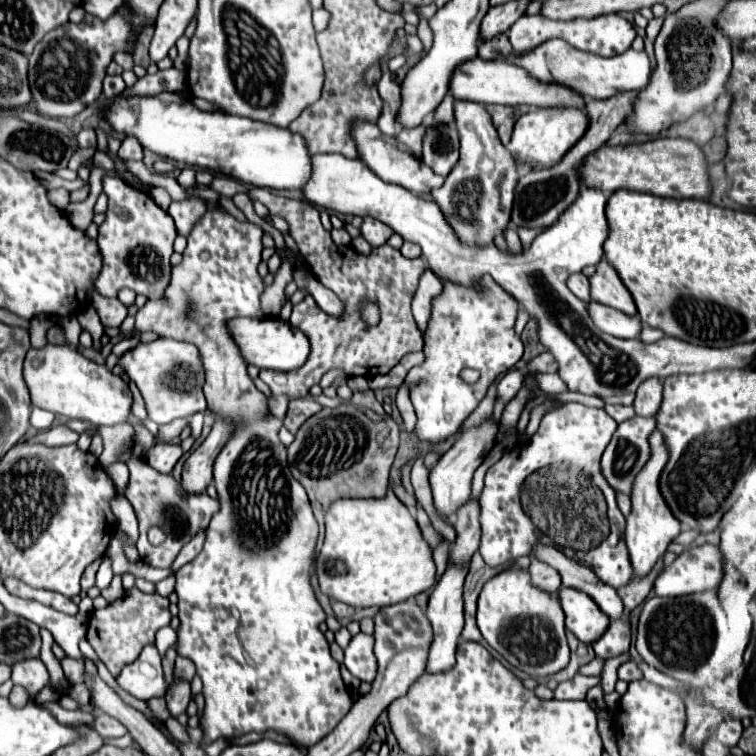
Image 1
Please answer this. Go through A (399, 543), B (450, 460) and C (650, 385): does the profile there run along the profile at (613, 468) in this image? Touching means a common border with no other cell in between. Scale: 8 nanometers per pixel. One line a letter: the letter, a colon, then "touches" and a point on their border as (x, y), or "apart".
A: apart
B: apart
C: touches (644, 417)

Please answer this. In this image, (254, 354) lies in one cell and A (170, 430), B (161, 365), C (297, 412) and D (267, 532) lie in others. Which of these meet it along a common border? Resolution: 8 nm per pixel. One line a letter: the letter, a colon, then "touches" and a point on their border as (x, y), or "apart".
A: apart
B: apart
C: apart
D: touches (234, 338)

